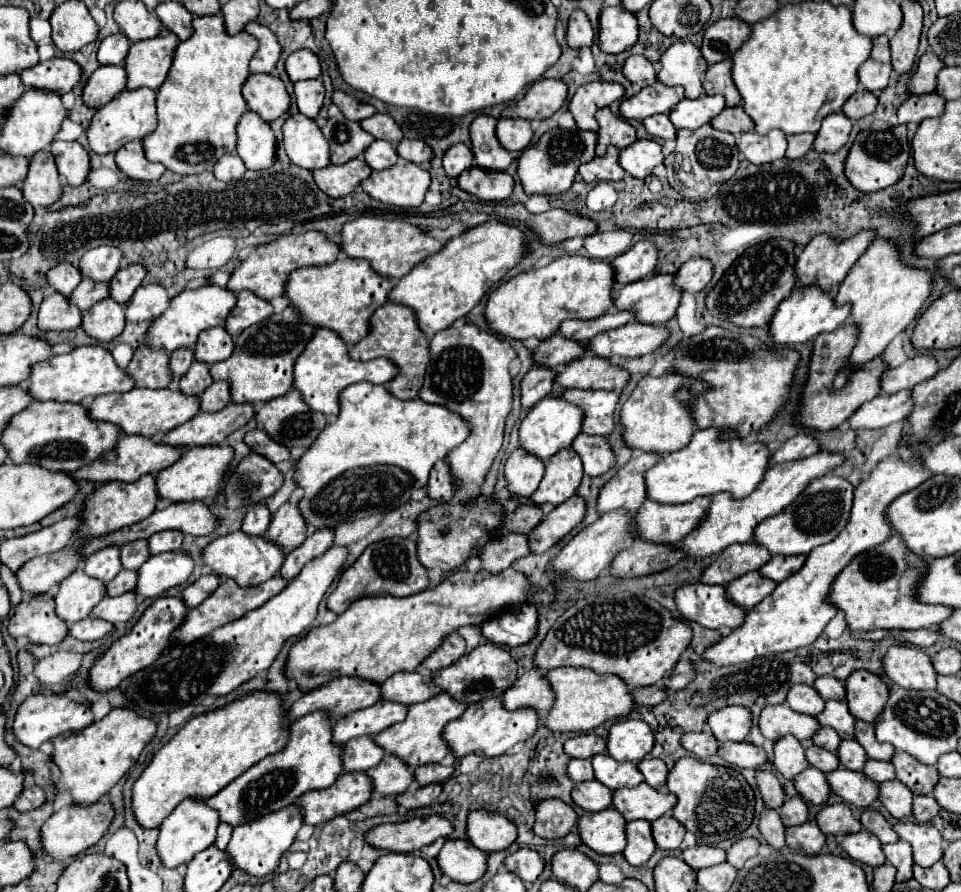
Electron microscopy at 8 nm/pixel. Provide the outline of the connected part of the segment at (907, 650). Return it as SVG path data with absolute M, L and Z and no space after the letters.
M891 646L885 656L885 674L891 678L893 684L907 690L937 688L937 672L931 658L915 646Z

